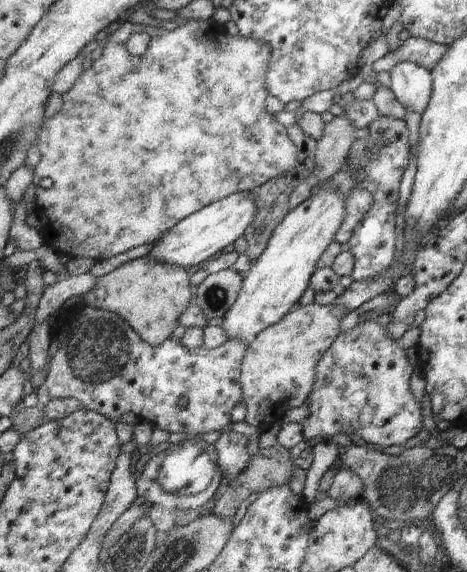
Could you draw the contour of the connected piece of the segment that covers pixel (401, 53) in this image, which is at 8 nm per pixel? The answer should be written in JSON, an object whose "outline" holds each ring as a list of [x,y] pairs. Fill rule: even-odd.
{"outline":[[[409,37],[393,52],[387,52],[372,65],[372,72],[388,71],[398,62],[412,62],[430,71],[448,48],[428,42],[420,37]]]}

